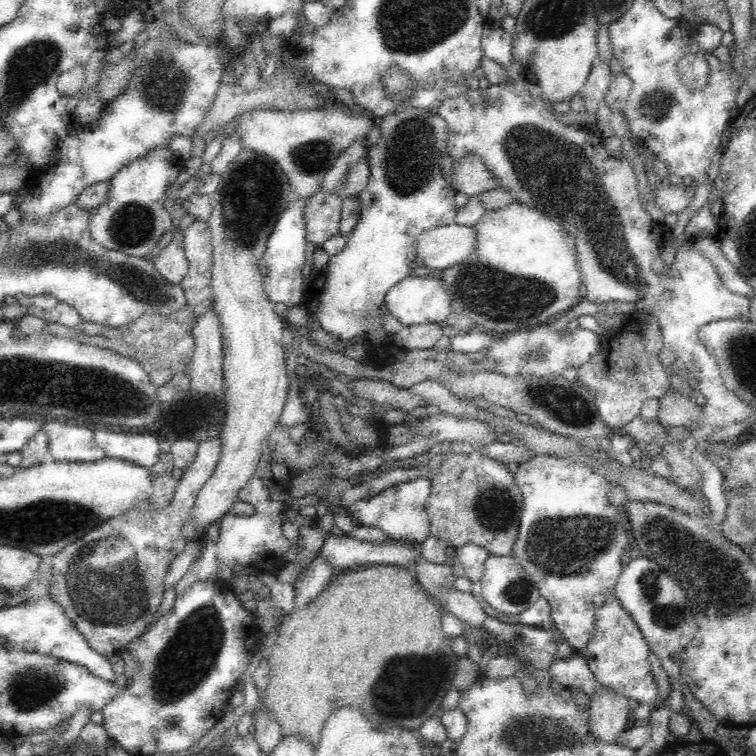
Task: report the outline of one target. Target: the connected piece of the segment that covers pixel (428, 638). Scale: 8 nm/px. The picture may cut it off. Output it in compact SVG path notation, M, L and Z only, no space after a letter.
M387 564L374 565L367 569L346 569L338 572L330 581L330 584L327 584L311 603L296 607L290 614L281 619L277 628L277 641L274 642L268 656L266 656L270 667L269 681L266 688L262 690L260 701L264 706L263 708L266 708L268 713L274 715L274 719L278 721L283 737L298 736L308 741L308 743L317 745L321 737L322 727L326 724L326 721L332 714L341 708L346 708L346 706L362 710L362 714L368 716L368 718L376 718L376 720L370 720L370 722L374 722L378 726L392 724L392 726L406 728L409 731L418 730L430 716L434 716L436 710L440 710L442 696L446 694L446 688L452 686L458 656L454 654L452 647L449 645L450 637L441 630L442 616L438 611L438 605L434 605L435 599L427 594L420 583L414 580L412 574L412 569Z

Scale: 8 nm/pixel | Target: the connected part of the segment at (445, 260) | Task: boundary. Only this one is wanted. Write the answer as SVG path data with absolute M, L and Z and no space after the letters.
M454 223L429 228L416 240L414 259L428 268L450 268L464 262L476 248L474 227Z

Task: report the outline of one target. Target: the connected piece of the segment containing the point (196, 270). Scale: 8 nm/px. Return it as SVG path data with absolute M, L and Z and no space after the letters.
M197 218L182 235L189 269L181 285L186 295L187 308L192 310L197 304L213 296L210 284L213 263L212 235L205 218Z

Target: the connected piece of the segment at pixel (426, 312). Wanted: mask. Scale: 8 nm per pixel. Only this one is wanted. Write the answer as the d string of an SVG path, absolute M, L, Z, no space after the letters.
M408 275L394 284L385 296L388 311L403 326L424 324L425 322L444 322L452 312L452 294L442 280L420 278Z

